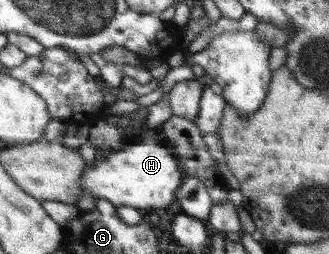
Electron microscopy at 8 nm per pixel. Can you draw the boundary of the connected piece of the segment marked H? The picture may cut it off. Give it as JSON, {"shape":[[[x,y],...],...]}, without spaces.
{"shape":[[[153,136],[145,137],[139,143],[128,144],[105,153],[102,160],[88,164],[81,175],[83,197],[79,199],[79,210],[92,210],[99,198],[109,200],[115,207],[128,205],[134,208],[162,208],[169,205],[183,183],[183,171],[174,151],[167,146],[167,140]]]}

